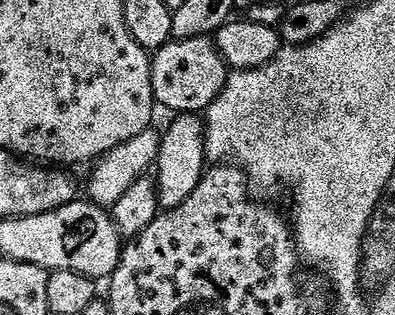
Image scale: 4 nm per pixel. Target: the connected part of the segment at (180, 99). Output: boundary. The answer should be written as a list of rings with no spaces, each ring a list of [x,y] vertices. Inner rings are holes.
[[[211,36],[191,37],[185,41],[173,39],[155,50],[151,58],[156,104],[161,110],[169,109],[172,115],[203,114],[214,103],[214,99],[218,99],[222,87],[228,82],[230,70]]]

